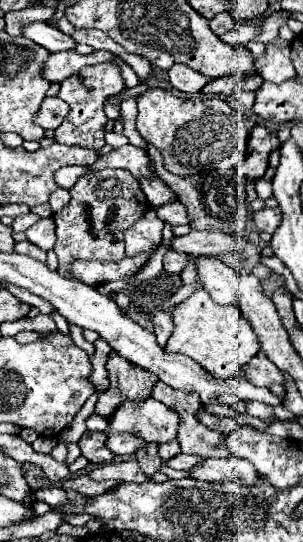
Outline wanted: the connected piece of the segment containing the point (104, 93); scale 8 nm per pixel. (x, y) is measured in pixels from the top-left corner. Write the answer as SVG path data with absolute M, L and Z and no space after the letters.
M106 62L96 66L86 66L80 72L72 74L68 80L62 82L58 96L70 104L70 114L64 118L64 122L56 128L56 142L60 144L80 144L86 148L102 148L104 134L106 134L106 114L104 114L104 102L108 96L122 92L126 88L120 66Z

